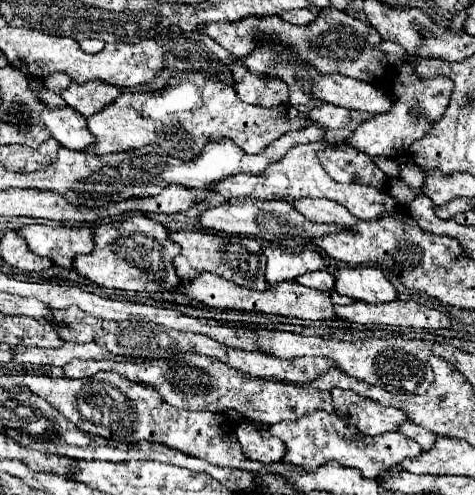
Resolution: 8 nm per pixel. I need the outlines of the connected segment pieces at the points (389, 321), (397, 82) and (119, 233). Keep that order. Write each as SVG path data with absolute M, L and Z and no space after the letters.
M415 301L391 303L351 303L333 309L337 319L361 325L391 325L391 327L421 327L421 329L447 329L451 323L445 313L419 305Z
M409 57L395 73L391 81L391 99L393 105L389 113L379 113L363 121L355 133L349 137L349 143L365 151L367 155L387 155L391 159L401 159L407 155L407 149L413 141L421 139L433 125L433 121L441 119L441 113L445 111L449 103L449 95L453 89L453 81L445 75L437 75L433 79L421 79L417 77L415 65L419 57Z
M133 215L125 221L111 221L111 223L99 223L93 229L93 241L95 249L89 255L77 255L73 257L73 269L103 287L111 289L123 289L123 291L171 291L177 287L179 277L173 269L173 257L179 253L179 245L169 241L167 229L145 217L145 215Z

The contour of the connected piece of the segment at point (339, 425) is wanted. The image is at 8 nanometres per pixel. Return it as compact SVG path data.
M325 411L309 413L297 421L283 421L269 429L273 437L279 437L287 447L287 457L283 459L283 463L305 471L313 471L327 461L337 461L339 465L359 469L361 477L379 477L383 471L387 471L395 463L401 463L405 457L421 455L421 447L401 433L383 433L377 437L369 437L363 435L357 427L347 425L335 413Z

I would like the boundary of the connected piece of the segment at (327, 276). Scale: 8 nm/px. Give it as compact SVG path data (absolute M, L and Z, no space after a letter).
M313 271L313 273L305 273L301 277L295 279L297 283L305 285L305 287L313 287L313 289L319 289L319 291L331 291L333 289L333 281L335 277L327 271Z

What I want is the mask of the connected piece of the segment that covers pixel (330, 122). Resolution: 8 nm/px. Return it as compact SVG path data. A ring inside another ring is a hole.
M319 103L317 107L309 109L309 117L313 123L327 129L339 129L349 123L349 111L337 105L329 105L329 103Z

